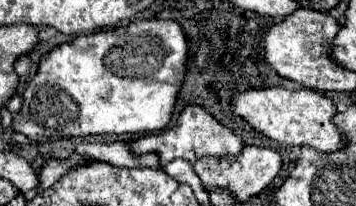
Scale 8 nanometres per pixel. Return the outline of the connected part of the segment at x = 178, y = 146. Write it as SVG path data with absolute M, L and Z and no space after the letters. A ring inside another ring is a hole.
M187 106L171 128L167 128L163 132L157 132L157 134L151 134L151 136L141 136L131 146L133 146L135 154L155 152L159 156L159 160L161 160L161 166L165 166L167 162L171 162L175 158L183 158L183 160L195 162L195 160L205 158L205 156L237 154L237 152L241 152L245 142L231 128L227 128L219 120L215 120L205 108L201 108L201 106Z

